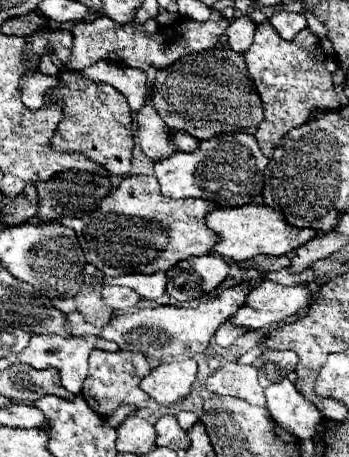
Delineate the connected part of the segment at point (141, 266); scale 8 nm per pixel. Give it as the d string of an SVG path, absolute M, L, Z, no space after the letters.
M127 176L113 194L101 202L89 220L59 218L55 222L75 230L85 260L99 268L105 276L131 272L155 274L159 270L167 272L171 266L189 256L203 256L211 252L217 236L207 228L205 214L215 208L217 206L213 202L201 198L165 198L159 192L155 176Z

